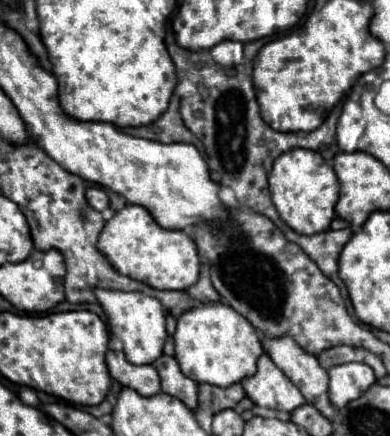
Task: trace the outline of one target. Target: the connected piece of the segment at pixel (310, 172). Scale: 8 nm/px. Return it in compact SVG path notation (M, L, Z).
M292 149L282 153L268 175L272 203L276 205L284 223L288 223L300 235L314 235L326 231L334 219L334 207L338 199L338 179L334 169L322 159L320 153L310 149Z

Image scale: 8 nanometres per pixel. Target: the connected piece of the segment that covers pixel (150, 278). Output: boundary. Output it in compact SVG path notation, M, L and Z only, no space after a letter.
M126 205L106 221L98 237L98 249L120 275L142 281L154 289L186 291L198 281L200 259L194 241L184 231L162 229L140 205Z

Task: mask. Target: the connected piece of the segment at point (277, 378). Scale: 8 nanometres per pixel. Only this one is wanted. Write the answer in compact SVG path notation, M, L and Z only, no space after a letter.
M262 353L258 359L258 371L252 377L240 381L246 395L260 407L276 411L294 411L300 403L306 403L300 389L274 365L274 361Z

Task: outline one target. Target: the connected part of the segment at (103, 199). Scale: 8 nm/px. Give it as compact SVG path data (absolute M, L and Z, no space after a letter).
M90 187L88 191L86 191L86 199L88 199L88 203L96 209L96 211L104 211L104 209L108 209L108 193L102 189L102 187Z

